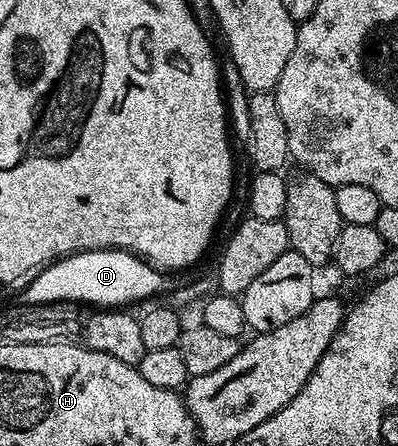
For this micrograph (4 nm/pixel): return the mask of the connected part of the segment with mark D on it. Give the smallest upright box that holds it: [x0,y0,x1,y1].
[19,249,168,307]

